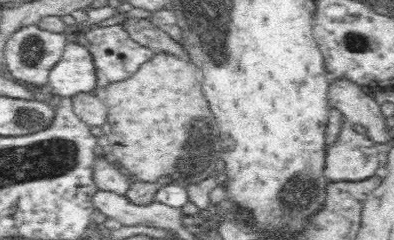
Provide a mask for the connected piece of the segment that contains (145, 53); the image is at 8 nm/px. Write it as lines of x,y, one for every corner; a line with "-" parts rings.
123,24
105,27
90,25
82,26
82,28
84,32
82,37
86,39
84,47
88,50
92,64
94,64
94,87
86,93
90,96
95,96
100,89
106,89
110,85
124,81
124,79
130,79
138,71
138,68
152,59
152,56
156,53
151,47
146,47
143,43
132,39

